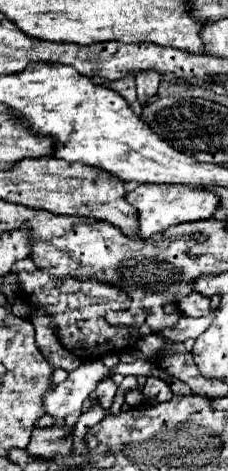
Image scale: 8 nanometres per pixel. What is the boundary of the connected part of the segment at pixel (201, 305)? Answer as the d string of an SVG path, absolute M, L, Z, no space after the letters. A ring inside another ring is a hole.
M201 293L187 295L185 299L179 301L179 307L181 307L183 315L189 315L189 317L203 317L203 315L207 315L211 311L209 297L205 297Z

